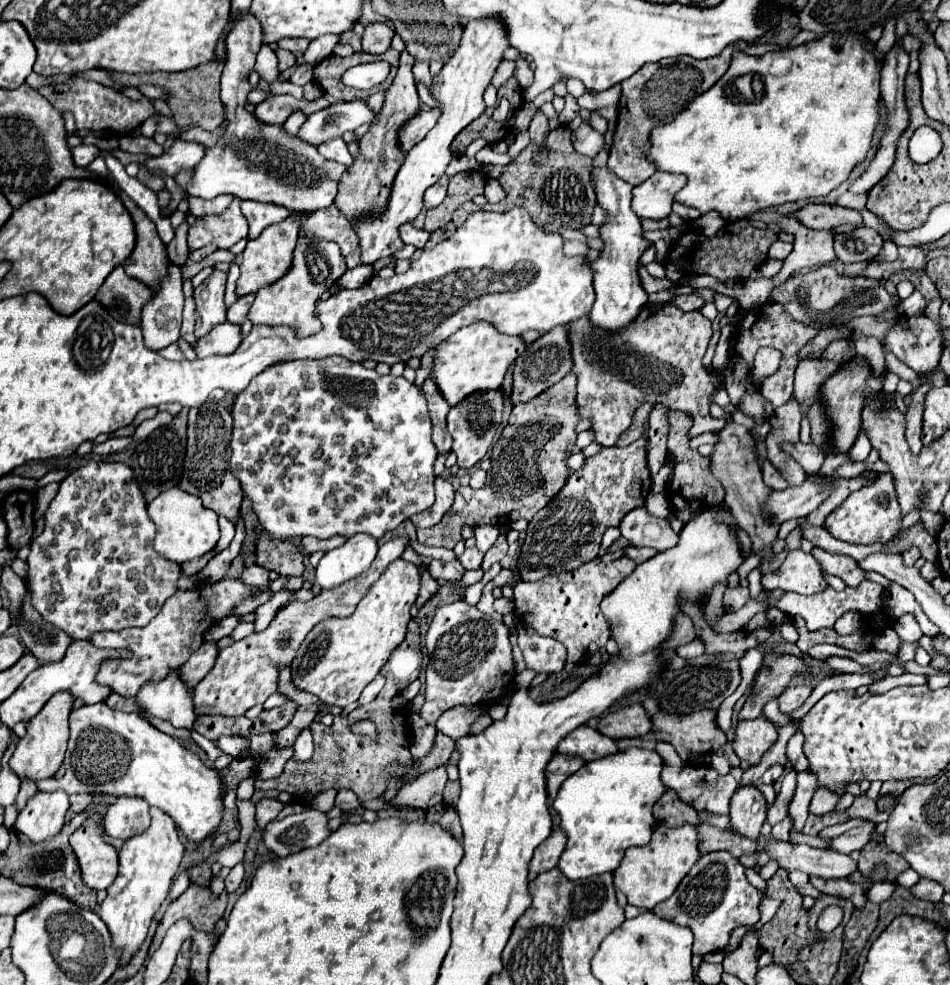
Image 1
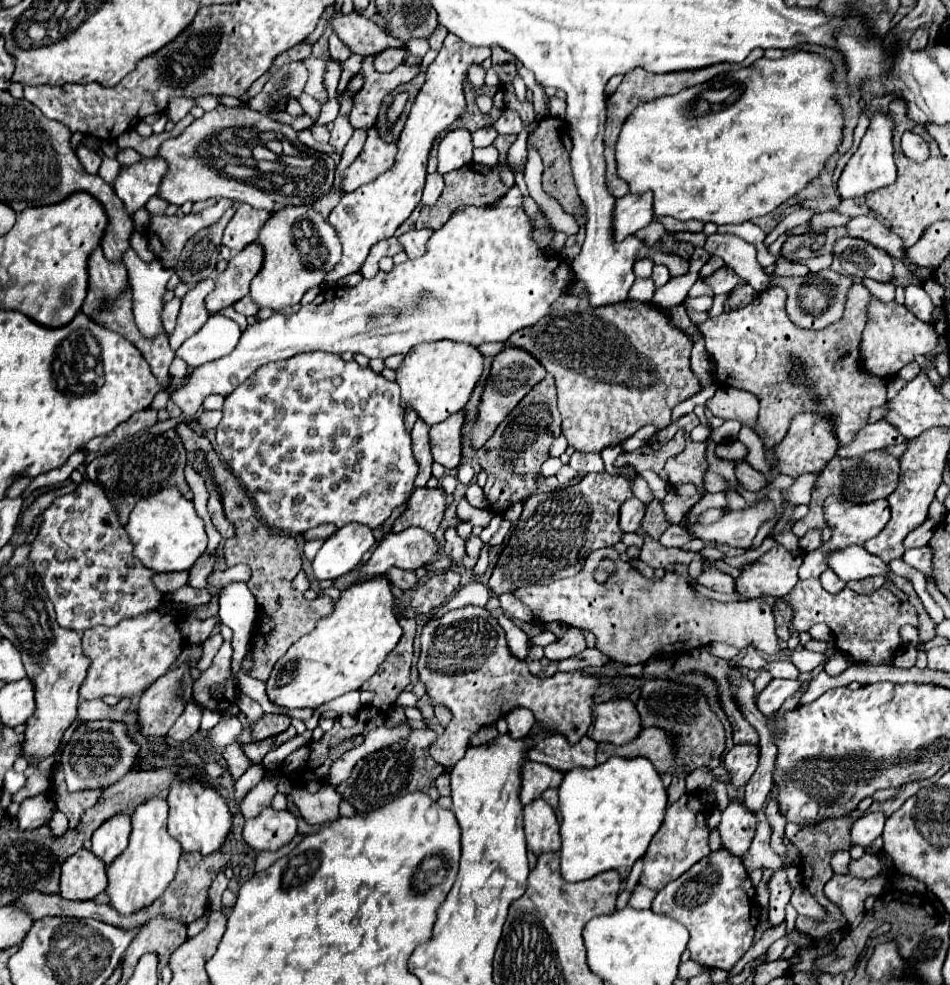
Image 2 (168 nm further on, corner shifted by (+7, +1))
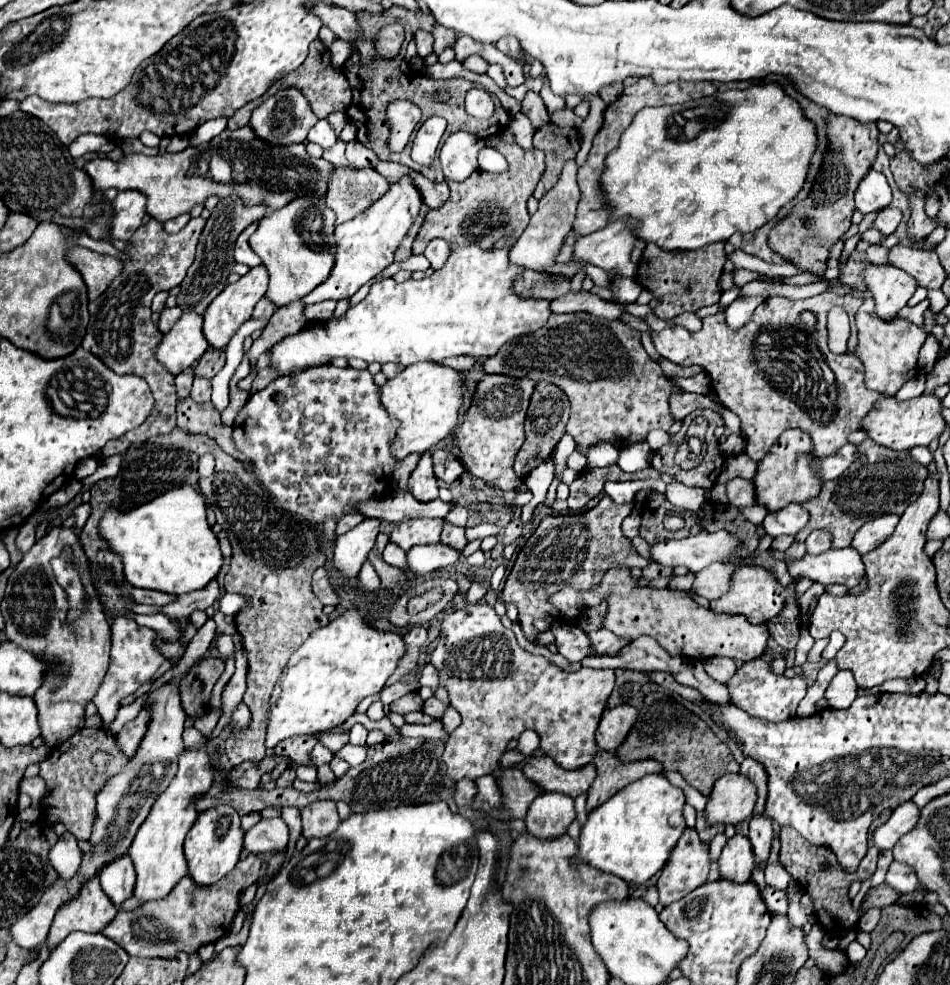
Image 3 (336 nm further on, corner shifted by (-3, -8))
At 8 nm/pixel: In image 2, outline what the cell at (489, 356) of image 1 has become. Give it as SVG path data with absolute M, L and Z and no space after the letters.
M433 341L413 347L401 367L397 369L397 383L401 387L401 405L411 405L417 415L429 423L441 423L451 413L465 407L485 365L485 355L475 345L459 341Z

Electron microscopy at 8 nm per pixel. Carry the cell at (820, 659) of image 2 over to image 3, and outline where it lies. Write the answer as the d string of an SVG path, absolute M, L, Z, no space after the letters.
M611 568L595 590L577 592L565 586L561 592L551 596L551 604L559 610L559 618L563 622L575 622L585 608L597 606L605 600L609 604L609 612L603 620L603 628L631 640L641 634L653 636L671 656L685 656L697 660L705 660L711 656L727 656L735 662L747 662L763 656L769 638L765 624L751 626L743 616L715 614L713 610L695 604L681 590L653 590L647 586L637 588L635 584L637 582L631 578L631 572L627 568Z

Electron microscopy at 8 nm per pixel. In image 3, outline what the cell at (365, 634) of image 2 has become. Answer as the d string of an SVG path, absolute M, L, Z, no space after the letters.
M347 610L325 628L311 632L305 644L289 658L269 698L265 746L275 748L281 740L317 736L341 726L355 714L363 698L383 690L403 652L405 642L399 634L371 628L357 610Z

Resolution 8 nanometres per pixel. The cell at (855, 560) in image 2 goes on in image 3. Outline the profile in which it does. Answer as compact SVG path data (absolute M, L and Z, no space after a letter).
M853 548L827 550L819 556L805 554L799 560L787 558L785 552L773 552L773 554L775 558L779 556L779 560L787 564L787 570L793 580L809 578L823 586L843 584L847 588L853 588L865 576L865 566L861 562L861 556Z

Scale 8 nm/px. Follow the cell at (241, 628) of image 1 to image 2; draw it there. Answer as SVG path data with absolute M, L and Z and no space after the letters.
M217 633L217 635L211 635L205 643L203 643L203 657L201 657L201 661L197 663L197 667L203 671L203 669L207 669L209 665L211 665L211 659L215 657L215 653L219 651L219 647L221 647L221 643L223 643L223 637L221 637L221 633Z

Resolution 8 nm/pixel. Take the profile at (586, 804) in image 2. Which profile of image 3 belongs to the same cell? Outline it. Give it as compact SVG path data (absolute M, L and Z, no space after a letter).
M647 774L589 814L579 838L579 858L625 882L645 884L665 866L669 852L683 834L683 826L673 828L669 824L669 816L681 812L683 806L685 794L681 788L673 786L661 774Z

